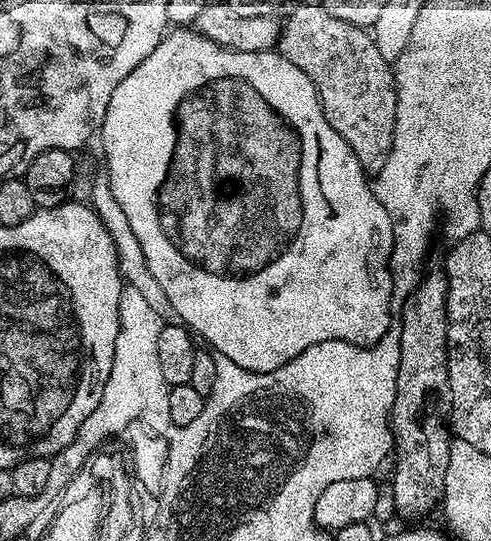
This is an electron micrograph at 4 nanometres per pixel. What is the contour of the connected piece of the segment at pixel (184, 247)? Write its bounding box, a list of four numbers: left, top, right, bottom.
[100,27,395,372]

